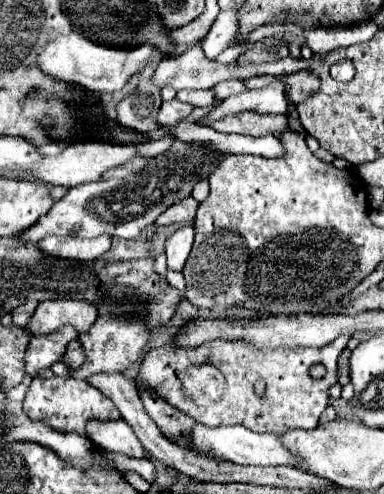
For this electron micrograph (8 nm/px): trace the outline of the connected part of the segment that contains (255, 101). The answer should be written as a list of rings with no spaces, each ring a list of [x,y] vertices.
[[[275,78],[269,86],[259,88],[259,90],[245,90],[237,96],[225,98],[221,104],[217,104],[211,114],[207,116],[209,120],[219,120],[223,116],[235,116],[245,110],[253,110],[259,114],[285,114],[287,112],[287,100],[285,100],[285,88],[283,80]]]

